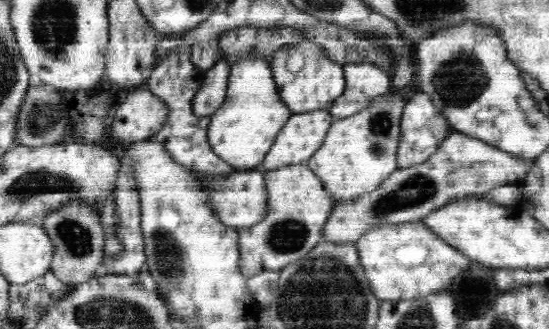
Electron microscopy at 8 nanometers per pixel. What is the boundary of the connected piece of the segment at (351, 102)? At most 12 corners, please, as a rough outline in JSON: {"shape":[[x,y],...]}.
{"shape":[[345,64],[344,92],[329,109],[334,120],[356,115],[394,91],[389,72]]}

